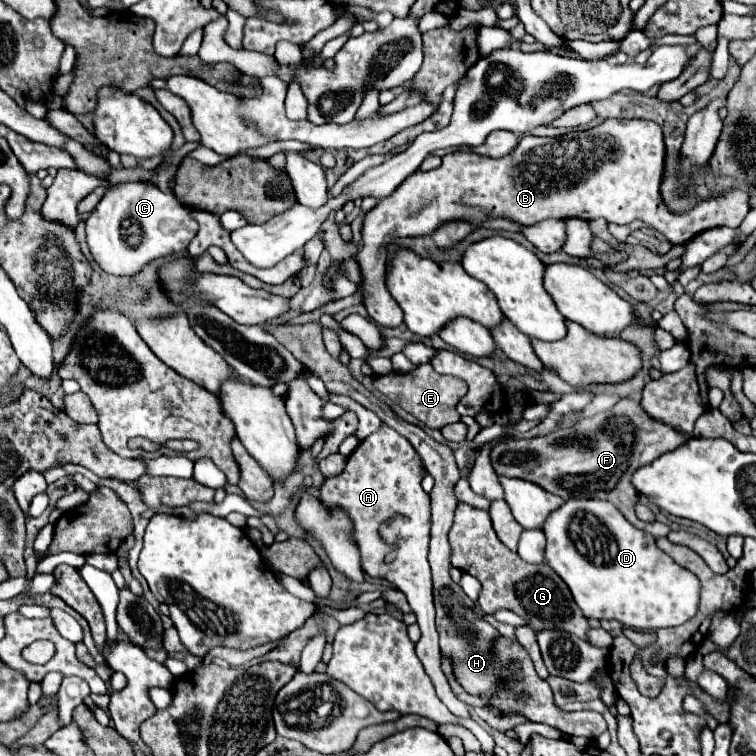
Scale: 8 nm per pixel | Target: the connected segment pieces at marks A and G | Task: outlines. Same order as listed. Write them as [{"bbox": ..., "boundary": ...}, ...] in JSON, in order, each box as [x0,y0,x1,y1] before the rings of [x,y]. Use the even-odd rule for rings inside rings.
[{"bbox":[320,425,468,717],"boundary":[[[384,425],[380,431],[368,435],[356,449],[354,453],[346,459],[346,467],[340,475],[336,477],[326,477],[324,483],[320,485],[320,499],[324,503],[340,503],[348,515],[354,521],[354,531],[356,531],[356,543],[362,553],[362,569],[370,577],[386,579],[392,583],[396,589],[400,589],[414,615],[418,617],[418,625],[422,631],[420,641],[416,643],[416,653],[430,675],[436,693],[440,701],[460,717],[468,717],[468,705],[458,701],[456,695],[452,693],[442,669],[440,669],[440,647],[438,647],[438,633],[434,627],[434,603],[432,603],[432,577],[430,565],[428,565],[428,541],[430,541],[430,529],[432,529],[432,507],[430,507],[430,495],[422,495],[422,461],[420,455],[414,451],[414,447],[398,435],[394,429]],[[394,515],[406,515],[412,521],[416,521],[418,531],[428,531],[428,533],[414,533],[412,537],[404,539],[404,543],[398,545],[388,545],[378,537],[378,527],[394,517]]]},{"bbox":[448,503,588,641],"boundary":[[[458,503],[448,539],[454,551],[452,565],[462,569],[464,573],[474,575],[482,583],[478,603],[484,613],[494,613],[496,609],[510,609],[516,615],[524,617],[534,631],[558,629],[588,641],[588,619],[576,607],[568,585],[562,583],[562,579],[548,565],[530,565],[522,561],[518,553],[504,547],[500,539],[496,539],[496,531],[492,531],[492,523],[486,511]]]}]

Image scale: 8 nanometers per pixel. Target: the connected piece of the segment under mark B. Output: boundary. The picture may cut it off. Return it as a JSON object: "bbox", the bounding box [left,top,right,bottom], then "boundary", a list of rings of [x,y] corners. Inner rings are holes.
{"bbox":[356,119,748,327],"boundary":[[[606,119],[598,127],[588,131],[574,131],[560,137],[540,137],[540,165],[530,167],[532,161],[518,159],[512,155],[492,159],[482,157],[476,153],[462,153],[454,151],[442,157],[442,165],[434,171],[416,171],[412,173],[390,197],[378,201],[378,205],[364,215],[364,229],[362,229],[362,247],[358,249],[356,261],[362,267],[364,275],[364,307],[368,315],[382,327],[398,327],[402,323],[402,309],[392,299],[392,295],[386,289],[384,275],[386,275],[386,261],[388,261],[388,245],[398,237],[426,237],[438,231],[444,223],[464,219],[474,229],[480,227],[486,219],[496,217],[508,217],[520,225],[536,225],[546,219],[596,219],[604,217],[608,223],[626,225],[634,219],[642,219],[644,223],[658,229],[670,243],[686,243],[692,237],[696,237],[702,231],[714,229],[714,227],[738,227],[748,207],[748,195],[744,191],[732,191],[726,197],[710,199],[704,203],[698,203],[694,209],[686,213],[672,215],[664,203],[660,201],[660,177],[664,167],[664,141],[662,141],[662,129],[654,121],[642,121],[642,119]]]}

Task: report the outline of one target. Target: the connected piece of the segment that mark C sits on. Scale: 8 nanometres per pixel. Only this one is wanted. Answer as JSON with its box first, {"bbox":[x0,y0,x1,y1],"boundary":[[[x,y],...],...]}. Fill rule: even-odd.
{"bbox":[86,183,198,275],"boundary":[[[120,183],[106,191],[86,219],[90,253],[94,261],[112,275],[132,275],[154,259],[184,251],[196,231],[198,223],[190,217],[190,209],[182,207],[173,193],[162,193],[158,187],[142,183]]]}

